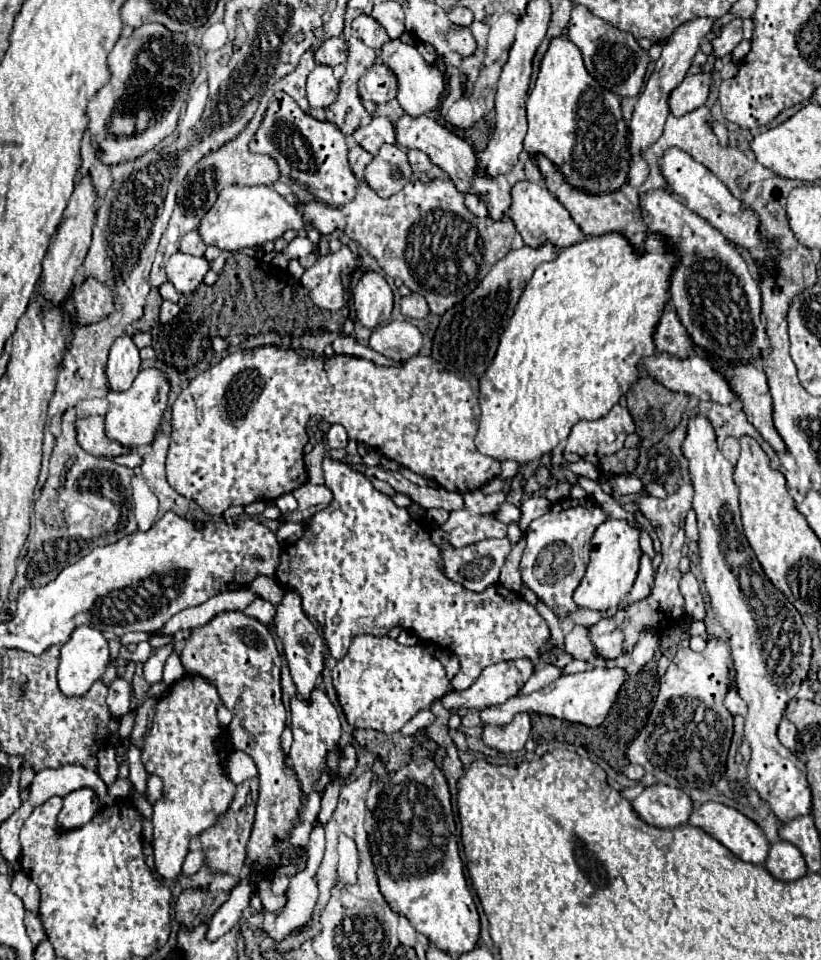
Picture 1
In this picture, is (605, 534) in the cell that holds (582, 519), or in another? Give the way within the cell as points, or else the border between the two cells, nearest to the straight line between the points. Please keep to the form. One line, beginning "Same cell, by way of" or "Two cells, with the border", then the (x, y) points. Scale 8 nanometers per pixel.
Two cells, with the border (578, 609), (577, 604), (573, 600), (573, 594), (581, 583), (590, 562), (591, 538), (595, 530), (603, 522), (606, 522), (608, 517)

